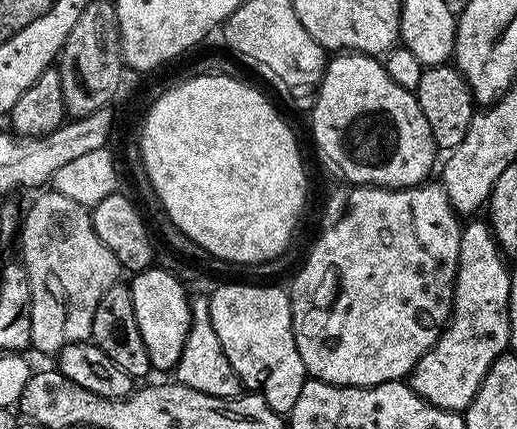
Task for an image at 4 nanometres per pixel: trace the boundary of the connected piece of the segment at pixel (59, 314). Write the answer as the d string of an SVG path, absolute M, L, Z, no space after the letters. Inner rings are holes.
M45 188L29 206L25 218L19 222L19 239L21 238L20 261L23 263L29 283L31 284L31 346L41 354L56 356L64 346L76 342L89 342L93 337L91 324L95 320L95 308L99 308L99 300L103 300L103 292L107 288L118 285L122 277L121 265L115 260L111 248L99 240L93 228L93 217L90 211L80 206L71 196L63 196L59 191Z

